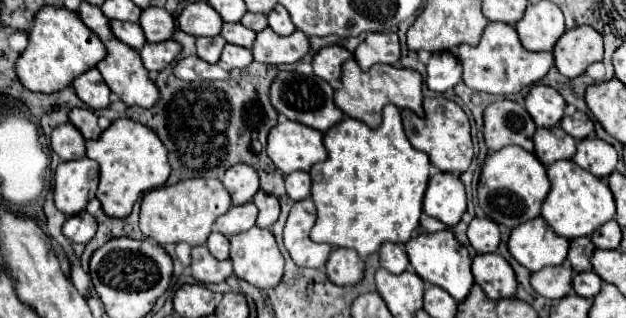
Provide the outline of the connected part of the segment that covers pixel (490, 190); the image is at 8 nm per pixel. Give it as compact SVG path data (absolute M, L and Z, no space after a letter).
M506 146L498 152L490 152L482 164L482 174L478 182L478 204L484 214L496 224L514 228L526 220L540 214L540 206L550 190L550 180L546 168L536 160L532 152L518 146Z

